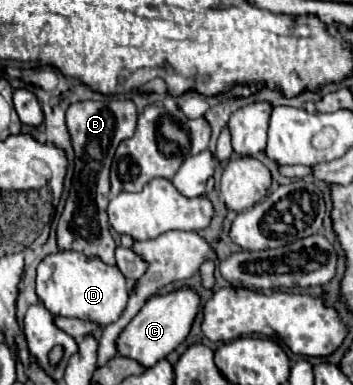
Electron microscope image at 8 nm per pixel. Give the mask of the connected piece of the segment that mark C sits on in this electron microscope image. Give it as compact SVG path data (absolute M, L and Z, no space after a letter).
M181 288L171 294L153 296L135 314L135 318L121 330L115 348L123 358L137 360L143 368L153 368L161 358L169 356L189 334L199 306L199 296L191 288Z

